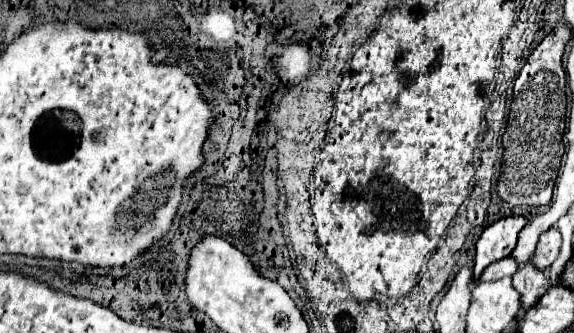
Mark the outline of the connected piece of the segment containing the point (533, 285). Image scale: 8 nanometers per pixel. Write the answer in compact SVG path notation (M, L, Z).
M529 262L513 274L513 286L521 296L521 312L527 312L529 308L533 308L533 304L537 304L537 300L549 290L551 284L545 272L533 268L533 264Z

